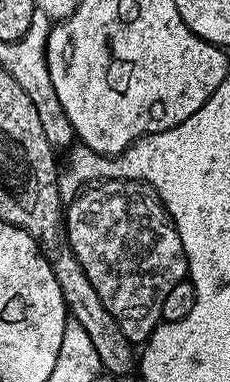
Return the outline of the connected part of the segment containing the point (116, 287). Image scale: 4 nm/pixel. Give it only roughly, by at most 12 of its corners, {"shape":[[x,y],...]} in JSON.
{"shape":[[102,180],[64,238],[131,344],[187,277],[157,192]]}

